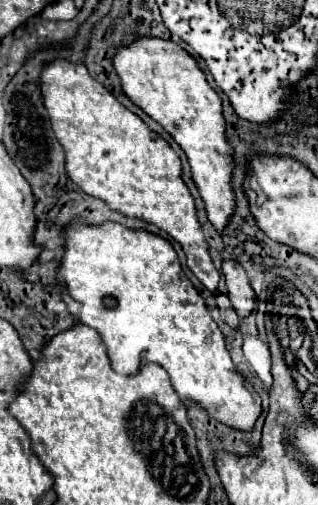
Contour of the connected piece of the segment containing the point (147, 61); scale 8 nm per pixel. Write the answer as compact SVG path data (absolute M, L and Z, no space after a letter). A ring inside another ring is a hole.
M141 38L133 42L133 46L121 46L117 48L113 64L121 78L123 92L131 98L131 102L161 124L187 154L193 182L207 206L207 216L215 230L223 234L235 210L231 184L235 160L233 148L225 138L225 118L219 94L209 86L195 58L171 40Z

